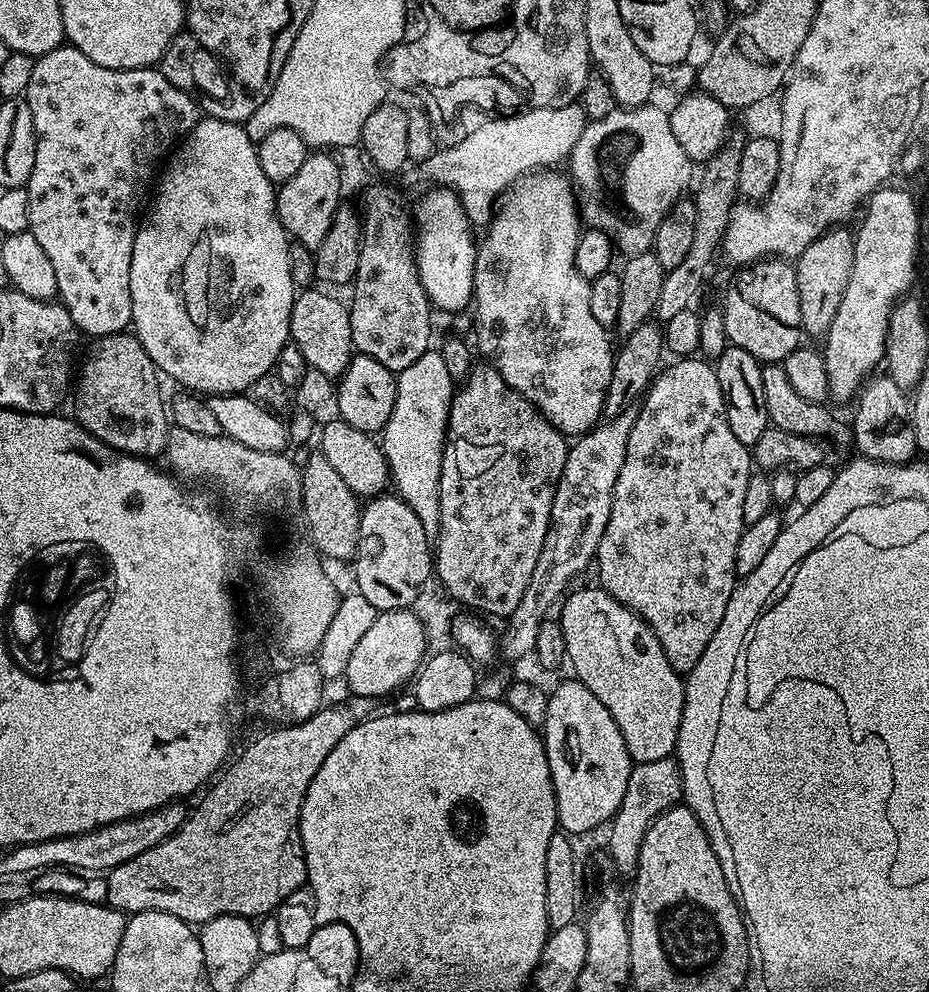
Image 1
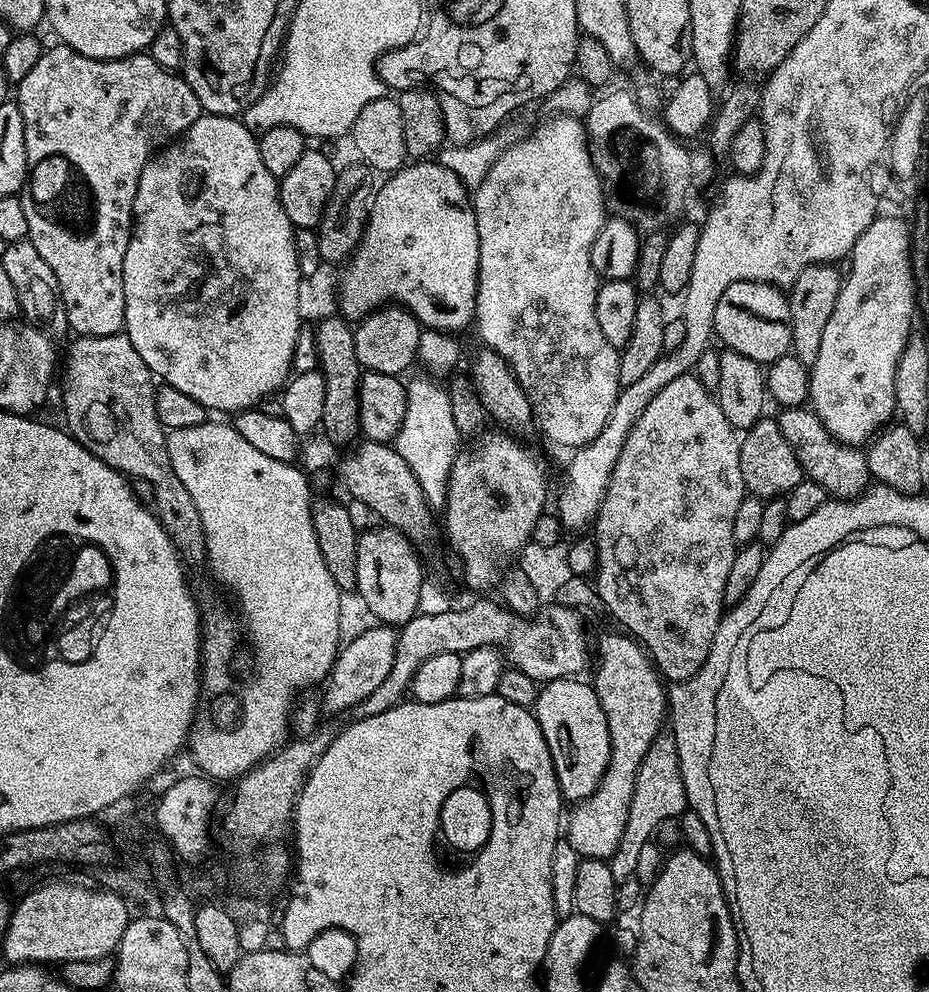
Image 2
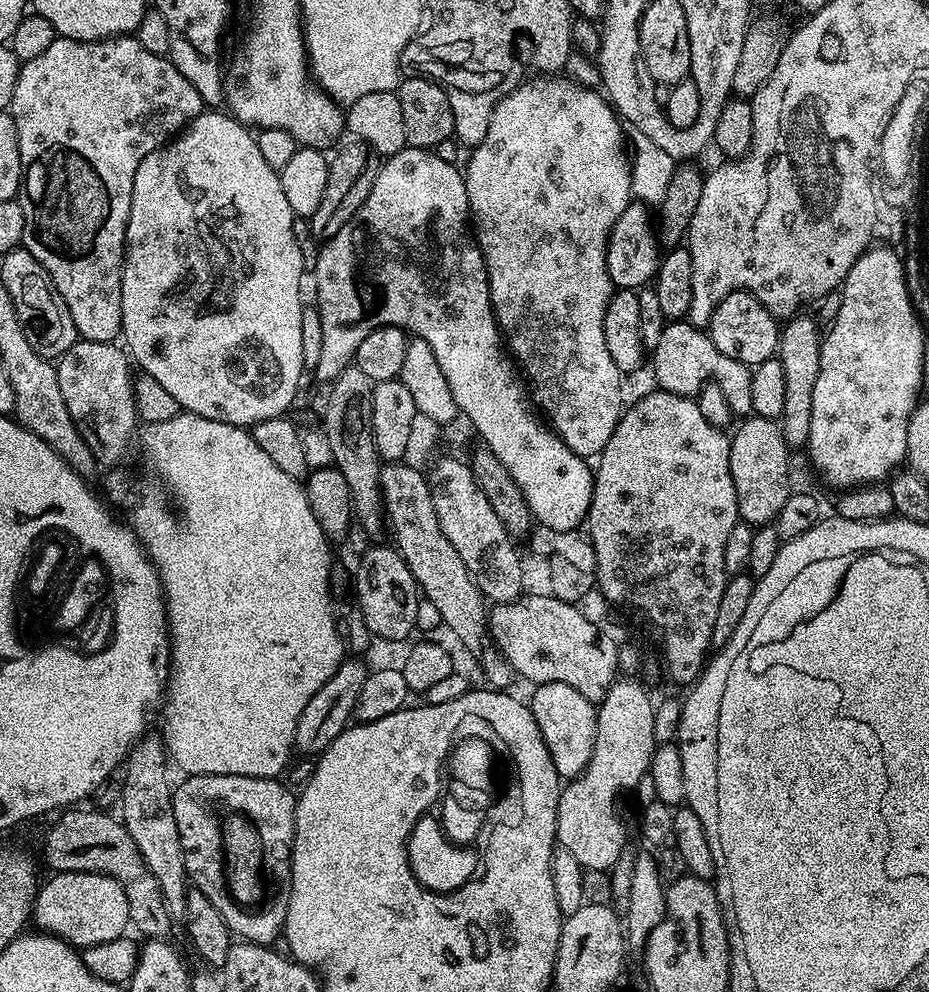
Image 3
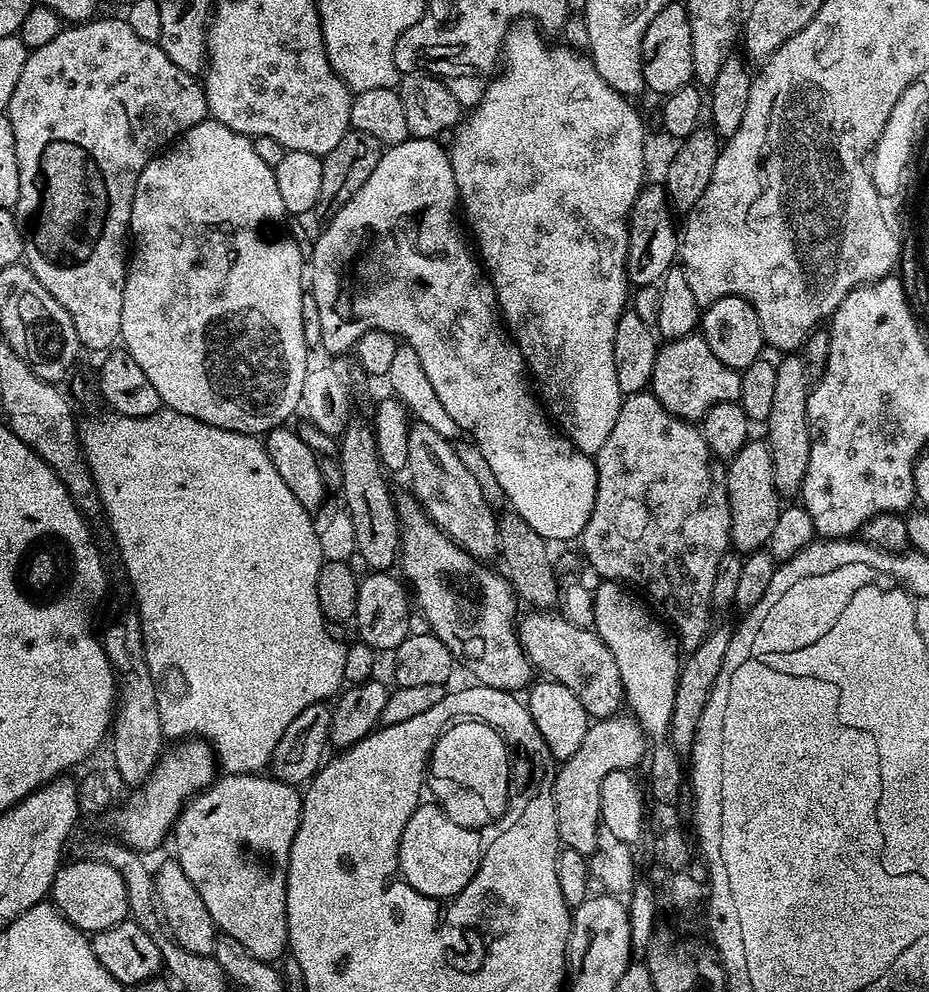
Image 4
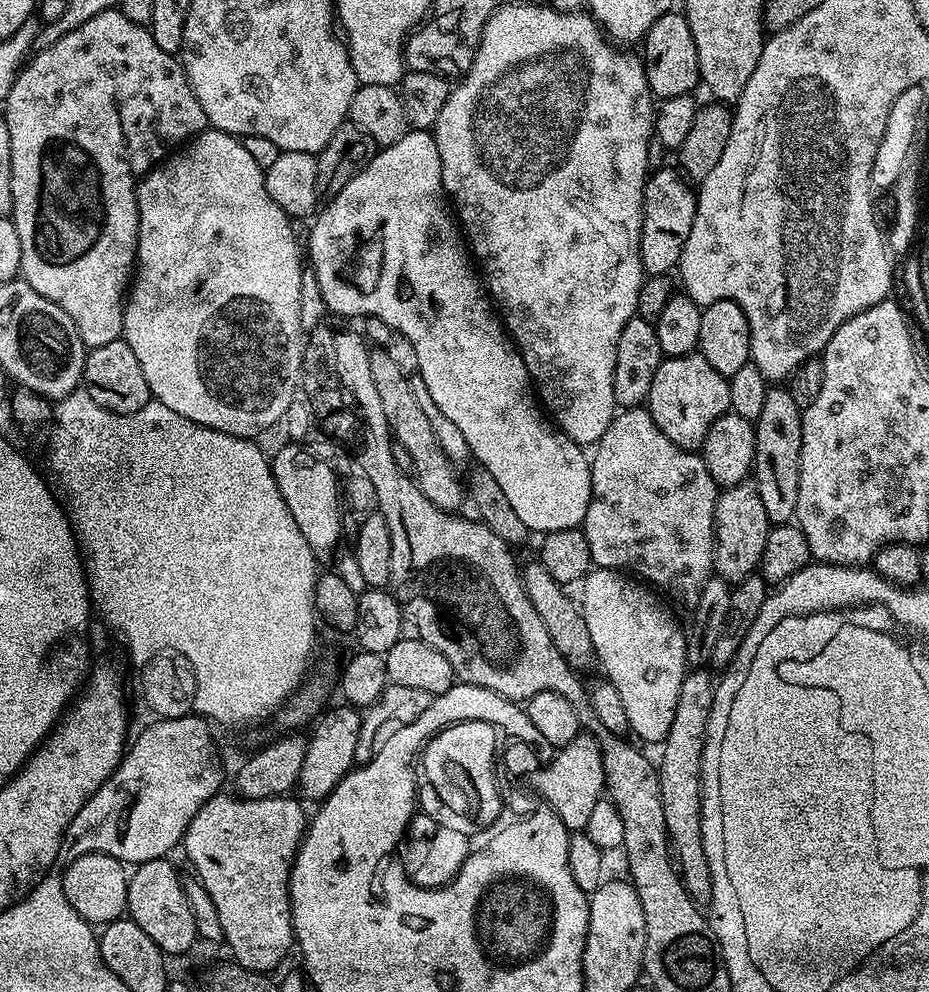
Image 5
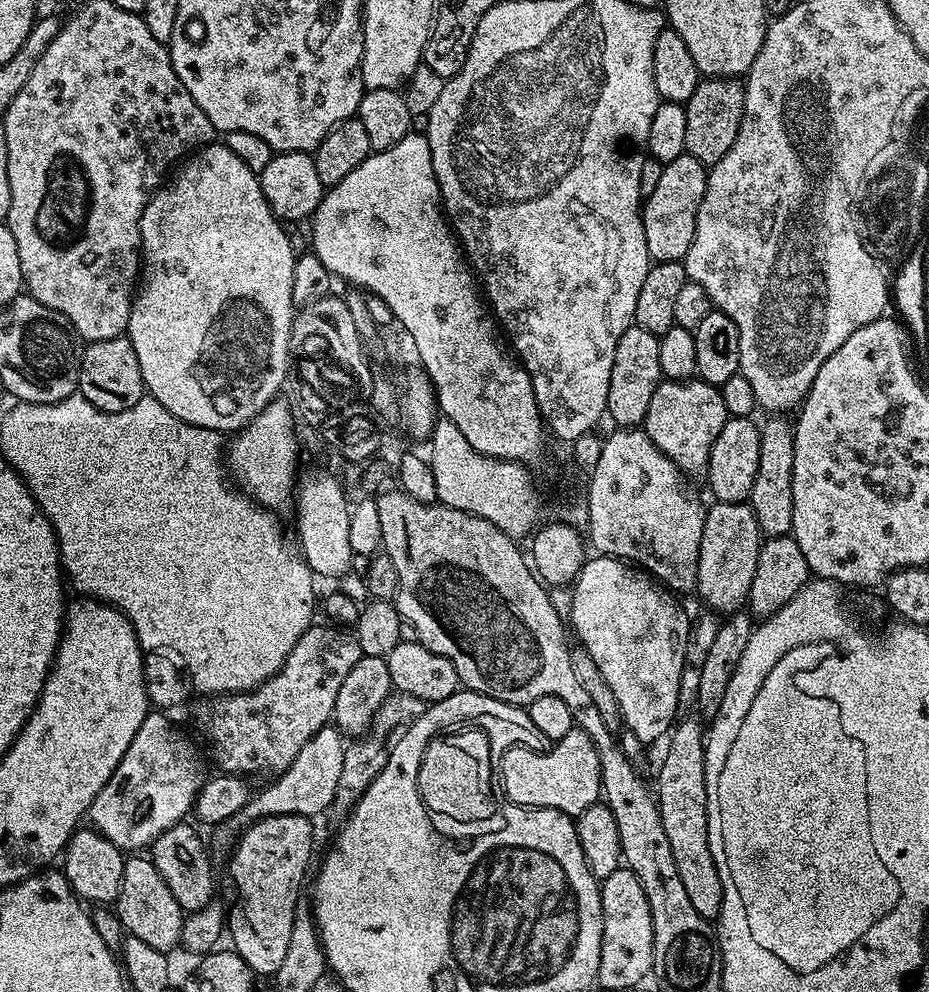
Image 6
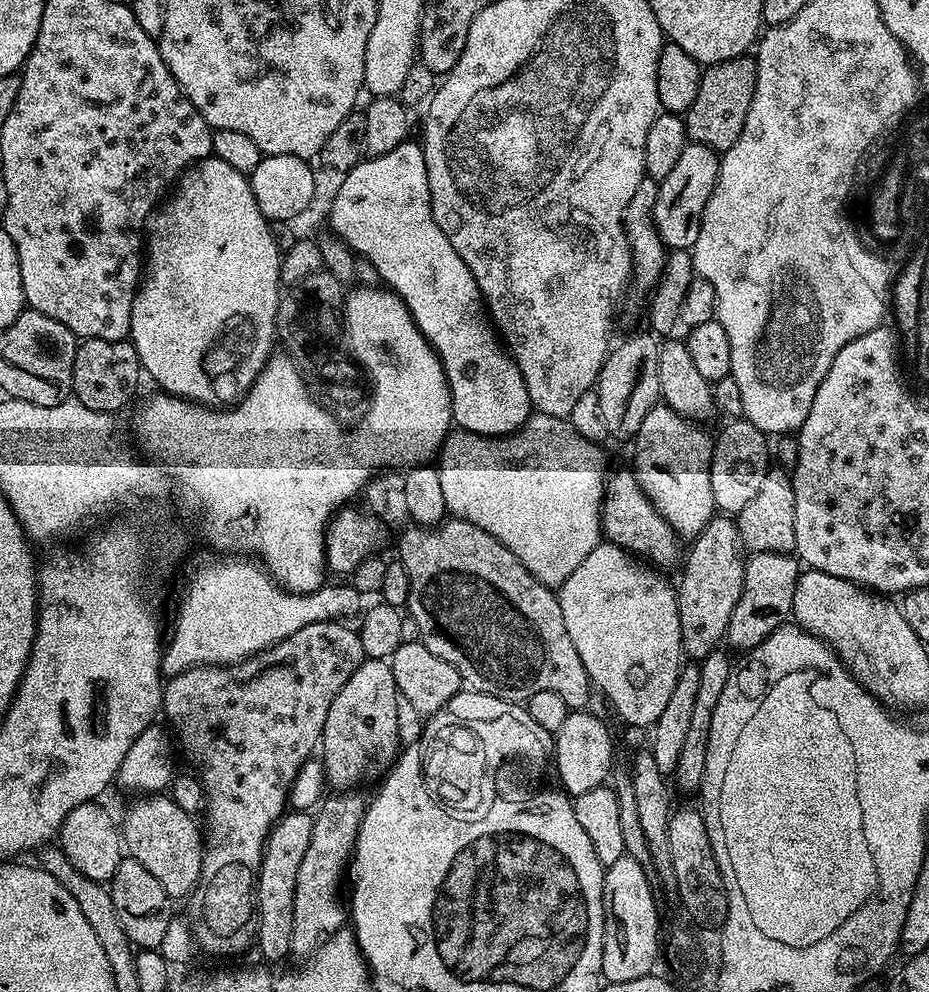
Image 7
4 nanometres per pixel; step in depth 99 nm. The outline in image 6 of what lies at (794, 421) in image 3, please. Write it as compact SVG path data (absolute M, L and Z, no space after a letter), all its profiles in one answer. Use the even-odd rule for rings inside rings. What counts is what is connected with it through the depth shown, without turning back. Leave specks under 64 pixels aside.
M772 414L767 417L768 421L763 421L760 424L760 449L758 450L758 474L754 478L754 486L752 487L752 495L750 497L750 503L754 514L758 518L758 526L761 533L765 537L771 538L774 536L787 536L791 533L792 523L794 522L794 494L792 493L792 467L794 466L794 424L791 419L784 414Z

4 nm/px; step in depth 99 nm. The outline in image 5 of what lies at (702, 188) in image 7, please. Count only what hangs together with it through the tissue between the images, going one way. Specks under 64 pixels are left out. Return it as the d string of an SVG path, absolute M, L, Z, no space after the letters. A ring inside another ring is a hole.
M657 167L644 184L640 261L648 276L663 276L679 265L686 238L690 238L690 226L694 226L696 192L693 185L675 167L668 167Z

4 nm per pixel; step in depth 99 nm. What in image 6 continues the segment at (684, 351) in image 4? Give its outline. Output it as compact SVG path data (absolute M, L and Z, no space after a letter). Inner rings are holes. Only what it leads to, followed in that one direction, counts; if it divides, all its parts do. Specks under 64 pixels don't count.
M664 378L654 390L654 398L650 398L650 410L646 410L642 431L654 446L658 446L658 450L662 450L662 454L679 466L681 472L695 478L699 472L700 475L707 473L714 438L722 434L722 426L729 418L726 402L722 402L717 385L707 384L699 378Z

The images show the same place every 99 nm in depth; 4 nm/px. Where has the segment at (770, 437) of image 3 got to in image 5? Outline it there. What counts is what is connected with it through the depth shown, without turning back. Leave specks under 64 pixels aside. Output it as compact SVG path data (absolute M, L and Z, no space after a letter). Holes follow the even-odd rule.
M745 482L742 484L735 484L729 488L723 489L716 497L716 509L714 510L714 526L716 527L716 545L712 551L712 566L715 575L719 576L721 580L728 581L729 585L737 584L742 578L753 575L759 569L760 559L762 558L762 550L766 550L766 538L768 537L768 529L770 527L768 519L766 518L766 510L762 507L762 498L758 498L758 490L755 483Z

